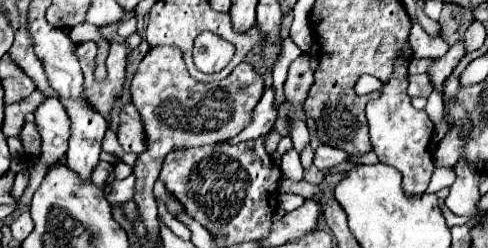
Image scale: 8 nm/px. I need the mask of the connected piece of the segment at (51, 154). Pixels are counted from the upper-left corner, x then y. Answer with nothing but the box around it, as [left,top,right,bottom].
[20,99,72,207]

